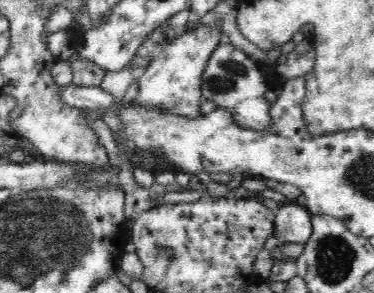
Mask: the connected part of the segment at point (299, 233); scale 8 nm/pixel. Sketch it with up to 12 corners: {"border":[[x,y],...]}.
{"border":[[297,202],[281,204],[274,218],[279,241],[306,244],[311,213]]}

